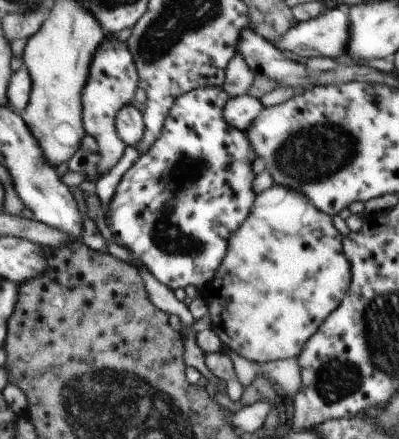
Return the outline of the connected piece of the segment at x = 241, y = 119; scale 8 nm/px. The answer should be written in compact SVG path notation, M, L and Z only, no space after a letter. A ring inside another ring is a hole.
M245 94L227 101L226 108L223 109L223 117L230 125L246 132L263 109L260 99Z

